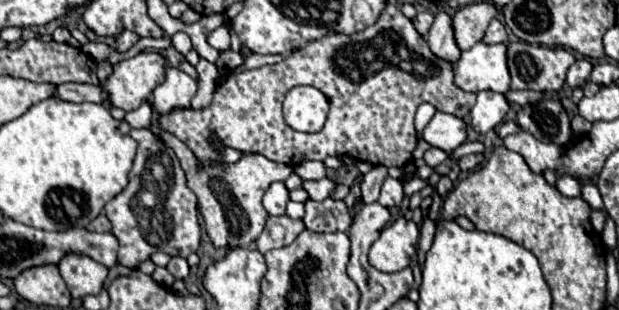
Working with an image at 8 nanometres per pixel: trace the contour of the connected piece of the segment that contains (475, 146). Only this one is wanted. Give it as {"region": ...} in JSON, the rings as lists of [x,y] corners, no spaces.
{"region":[[[479,141],[465,142],[464,144],[459,146],[457,149],[455,149],[451,153],[451,155],[454,159],[459,161],[460,158],[462,158],[465,155],[469,155],[472,153],[483,153],[484,150],[485,150],[484,145]]]}

